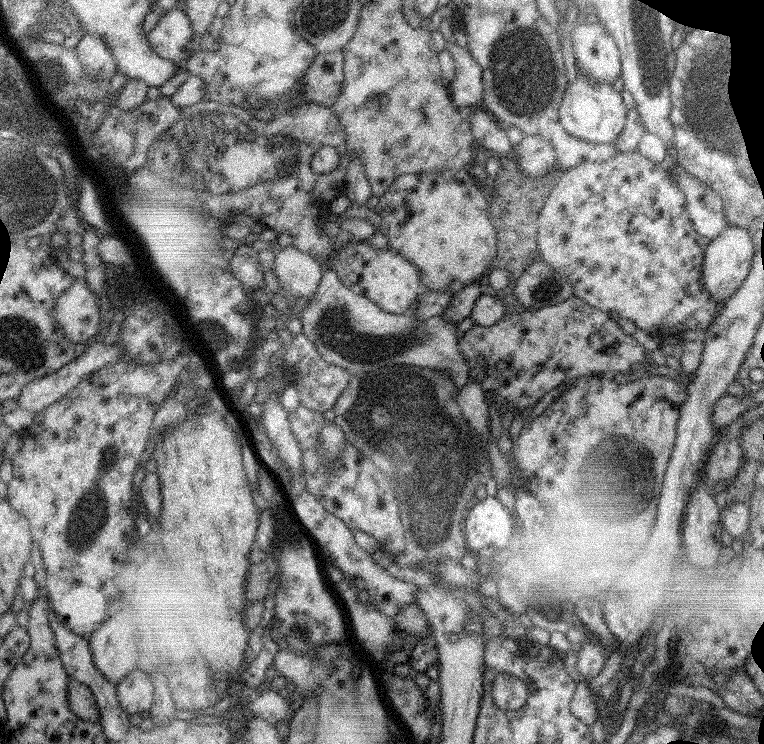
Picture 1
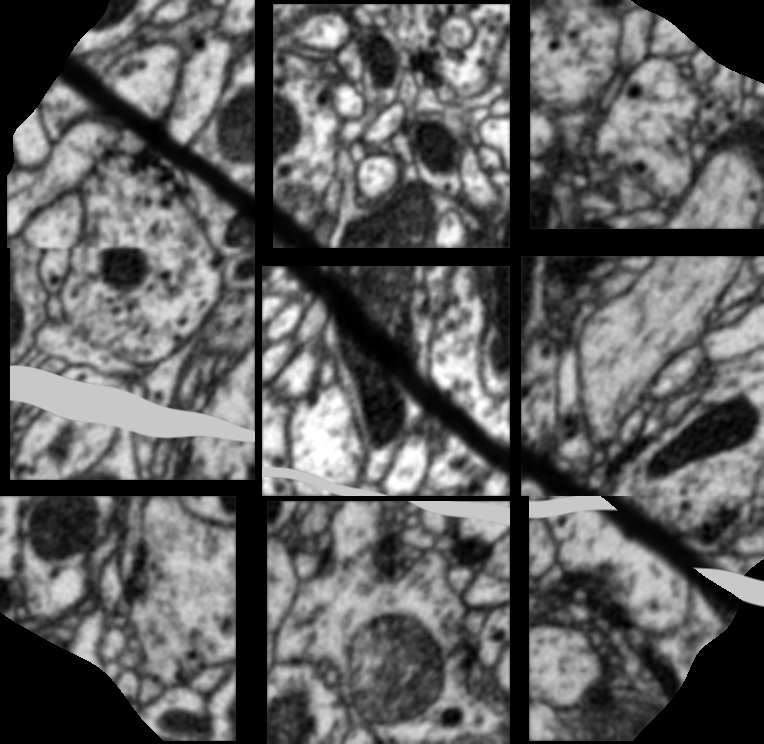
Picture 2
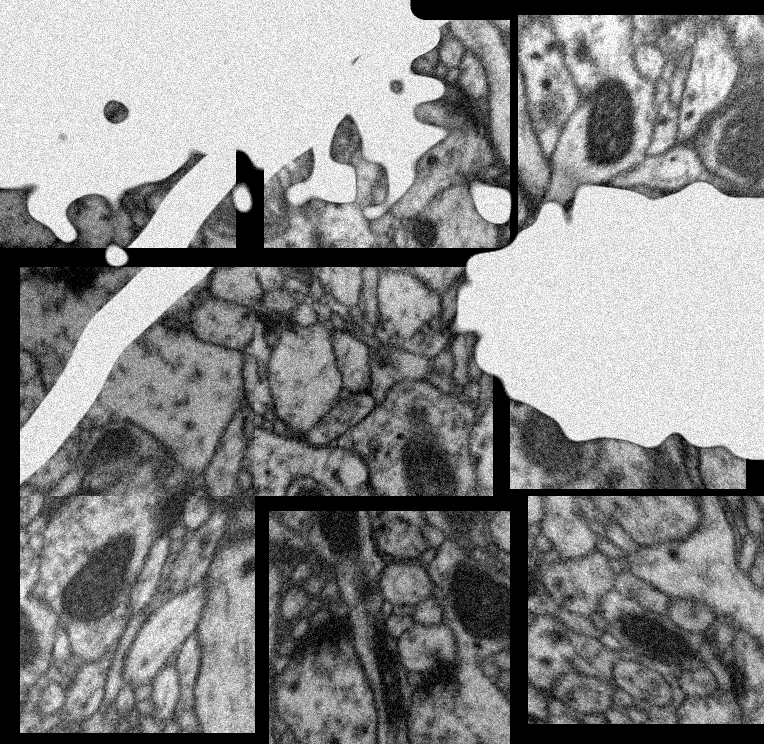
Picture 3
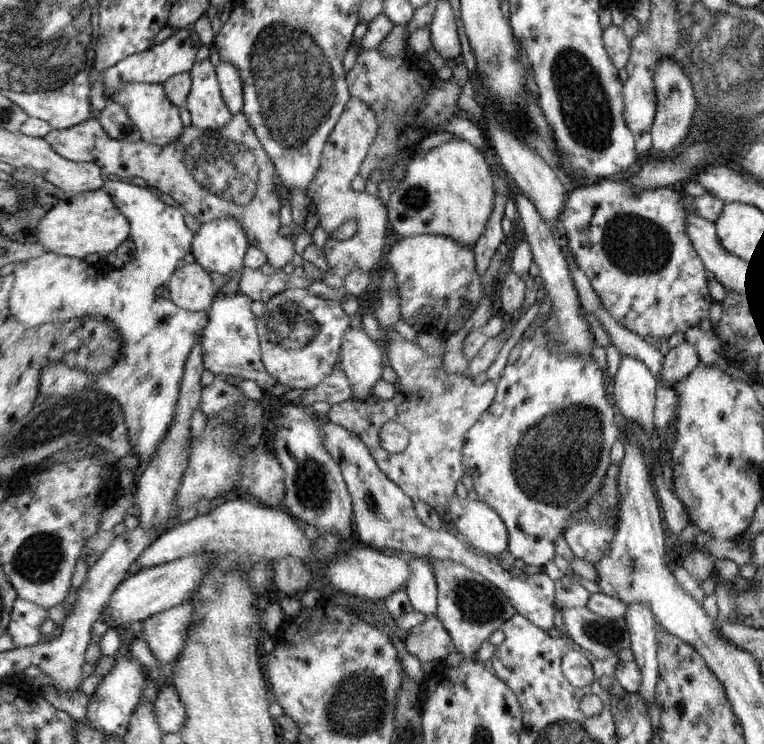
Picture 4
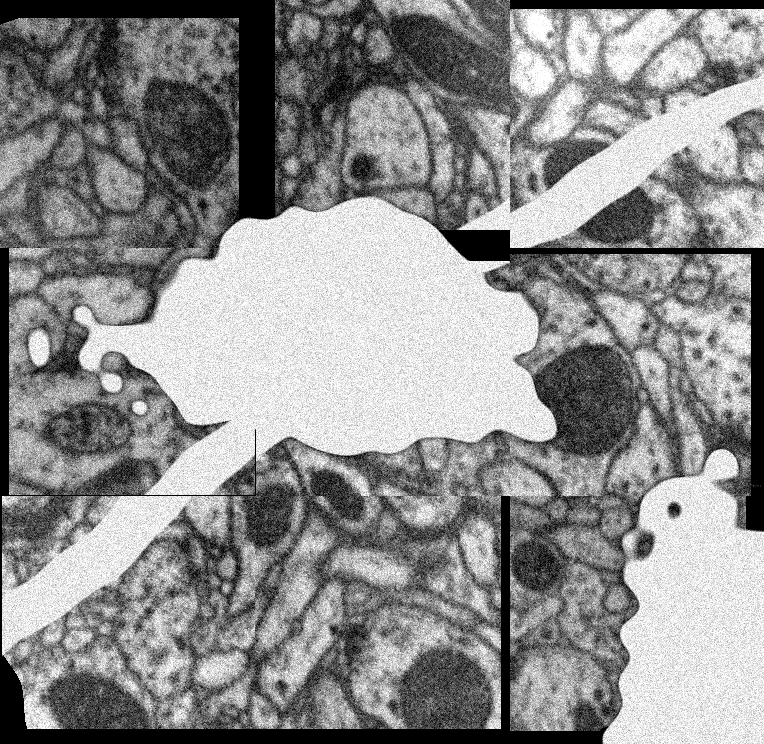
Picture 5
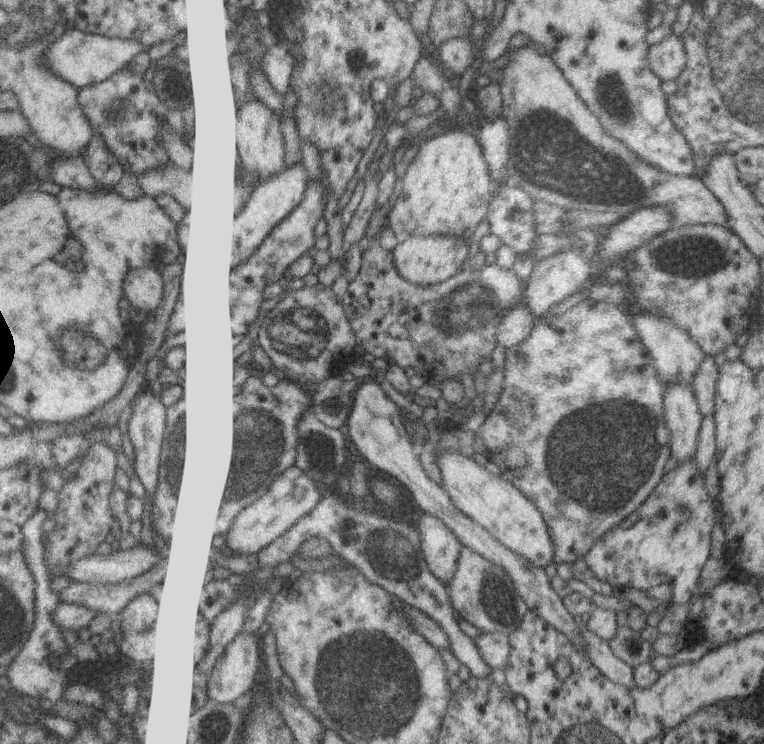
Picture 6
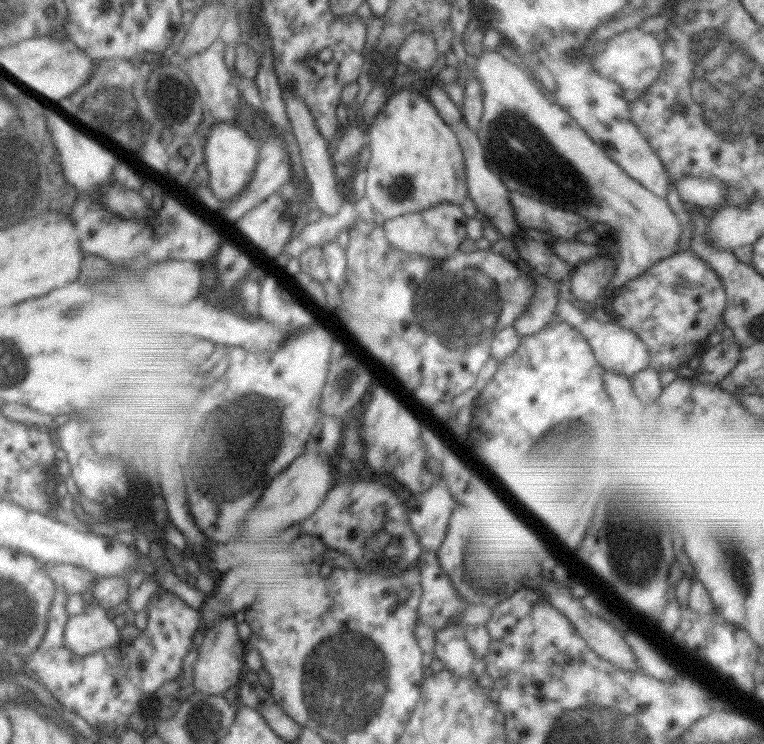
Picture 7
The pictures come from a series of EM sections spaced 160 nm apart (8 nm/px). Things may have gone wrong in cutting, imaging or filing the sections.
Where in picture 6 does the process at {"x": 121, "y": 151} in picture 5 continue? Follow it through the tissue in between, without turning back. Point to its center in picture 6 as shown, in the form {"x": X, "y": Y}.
{"x": 277, "y": 64}

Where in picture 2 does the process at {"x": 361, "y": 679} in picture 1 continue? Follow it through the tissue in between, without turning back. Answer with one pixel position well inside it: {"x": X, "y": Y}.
{"x": 633, "y": 51}

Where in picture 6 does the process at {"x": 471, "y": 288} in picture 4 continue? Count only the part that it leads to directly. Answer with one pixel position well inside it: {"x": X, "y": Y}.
{"x": 428, "y": 262}

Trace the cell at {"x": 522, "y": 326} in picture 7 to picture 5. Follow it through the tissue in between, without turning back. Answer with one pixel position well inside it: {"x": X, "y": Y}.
{"x": 499, "y": 136}

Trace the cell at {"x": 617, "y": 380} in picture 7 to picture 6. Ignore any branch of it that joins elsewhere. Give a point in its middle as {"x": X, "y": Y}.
{"x": 681, "y": 410}

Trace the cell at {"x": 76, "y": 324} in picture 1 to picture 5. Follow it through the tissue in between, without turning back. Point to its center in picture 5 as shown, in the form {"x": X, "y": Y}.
{"x": 108, "y": 312}

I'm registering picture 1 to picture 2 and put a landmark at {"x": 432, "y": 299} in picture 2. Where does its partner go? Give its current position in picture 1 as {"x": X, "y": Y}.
{"x": 368, "y": 483}

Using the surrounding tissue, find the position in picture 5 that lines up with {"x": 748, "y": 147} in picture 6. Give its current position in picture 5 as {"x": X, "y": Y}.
{"x": 612, "y": 40}

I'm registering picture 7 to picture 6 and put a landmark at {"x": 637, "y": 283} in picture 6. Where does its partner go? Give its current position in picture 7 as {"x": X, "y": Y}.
{"x": 605, "y": 301}

